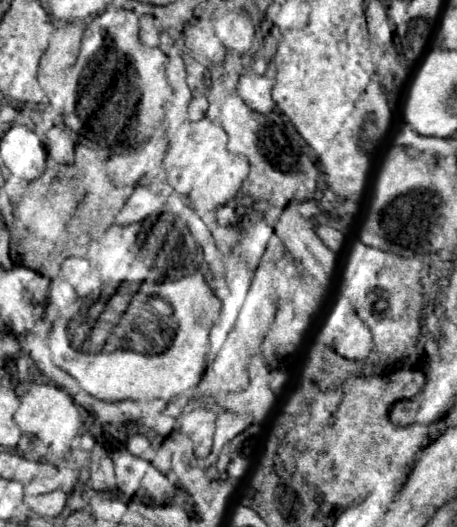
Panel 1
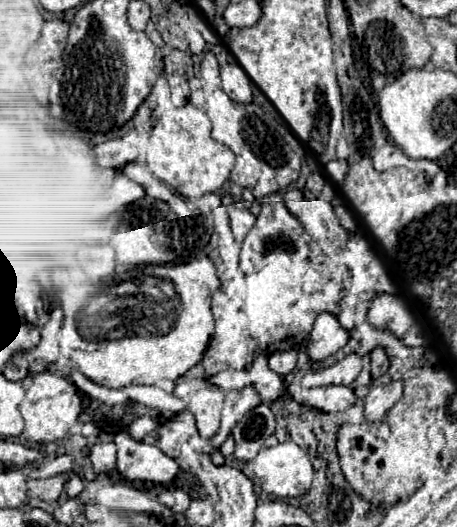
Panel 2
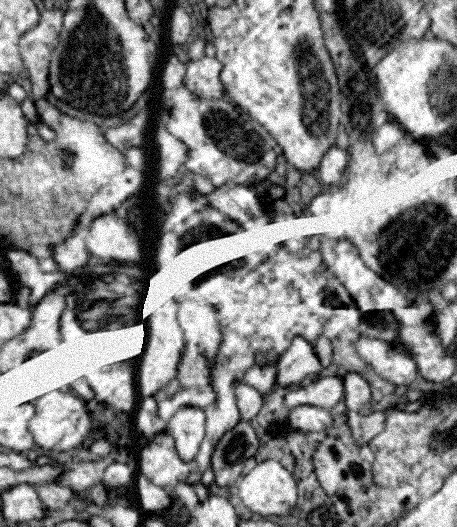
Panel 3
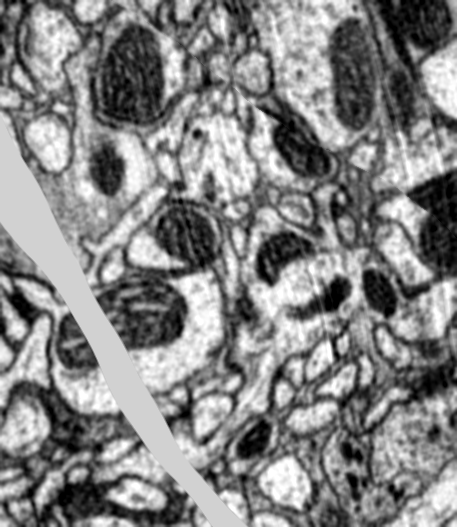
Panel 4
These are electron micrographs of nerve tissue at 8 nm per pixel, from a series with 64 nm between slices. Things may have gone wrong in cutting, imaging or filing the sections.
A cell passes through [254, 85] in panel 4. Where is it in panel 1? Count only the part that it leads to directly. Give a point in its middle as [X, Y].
[258, 91]

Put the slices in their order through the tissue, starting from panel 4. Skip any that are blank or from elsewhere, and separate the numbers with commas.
4, 3, 2, 1

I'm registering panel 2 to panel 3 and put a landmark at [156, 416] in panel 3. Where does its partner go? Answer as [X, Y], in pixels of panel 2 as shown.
[176, 395]

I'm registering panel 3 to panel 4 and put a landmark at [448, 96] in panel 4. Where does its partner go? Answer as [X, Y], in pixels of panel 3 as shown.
[407, 104]

